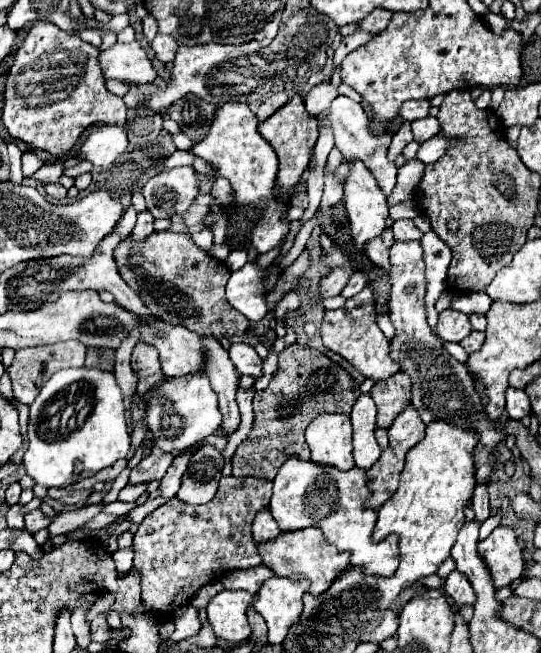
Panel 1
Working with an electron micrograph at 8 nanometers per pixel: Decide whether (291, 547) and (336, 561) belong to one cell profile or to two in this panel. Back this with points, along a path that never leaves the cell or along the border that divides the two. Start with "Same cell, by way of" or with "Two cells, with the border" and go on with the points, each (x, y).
Same cell, by way of (313, 564)

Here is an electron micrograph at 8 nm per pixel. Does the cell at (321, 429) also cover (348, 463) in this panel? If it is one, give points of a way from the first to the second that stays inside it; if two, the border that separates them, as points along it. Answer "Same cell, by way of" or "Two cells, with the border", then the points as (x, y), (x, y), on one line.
Same cell, by way of (333, 450)

